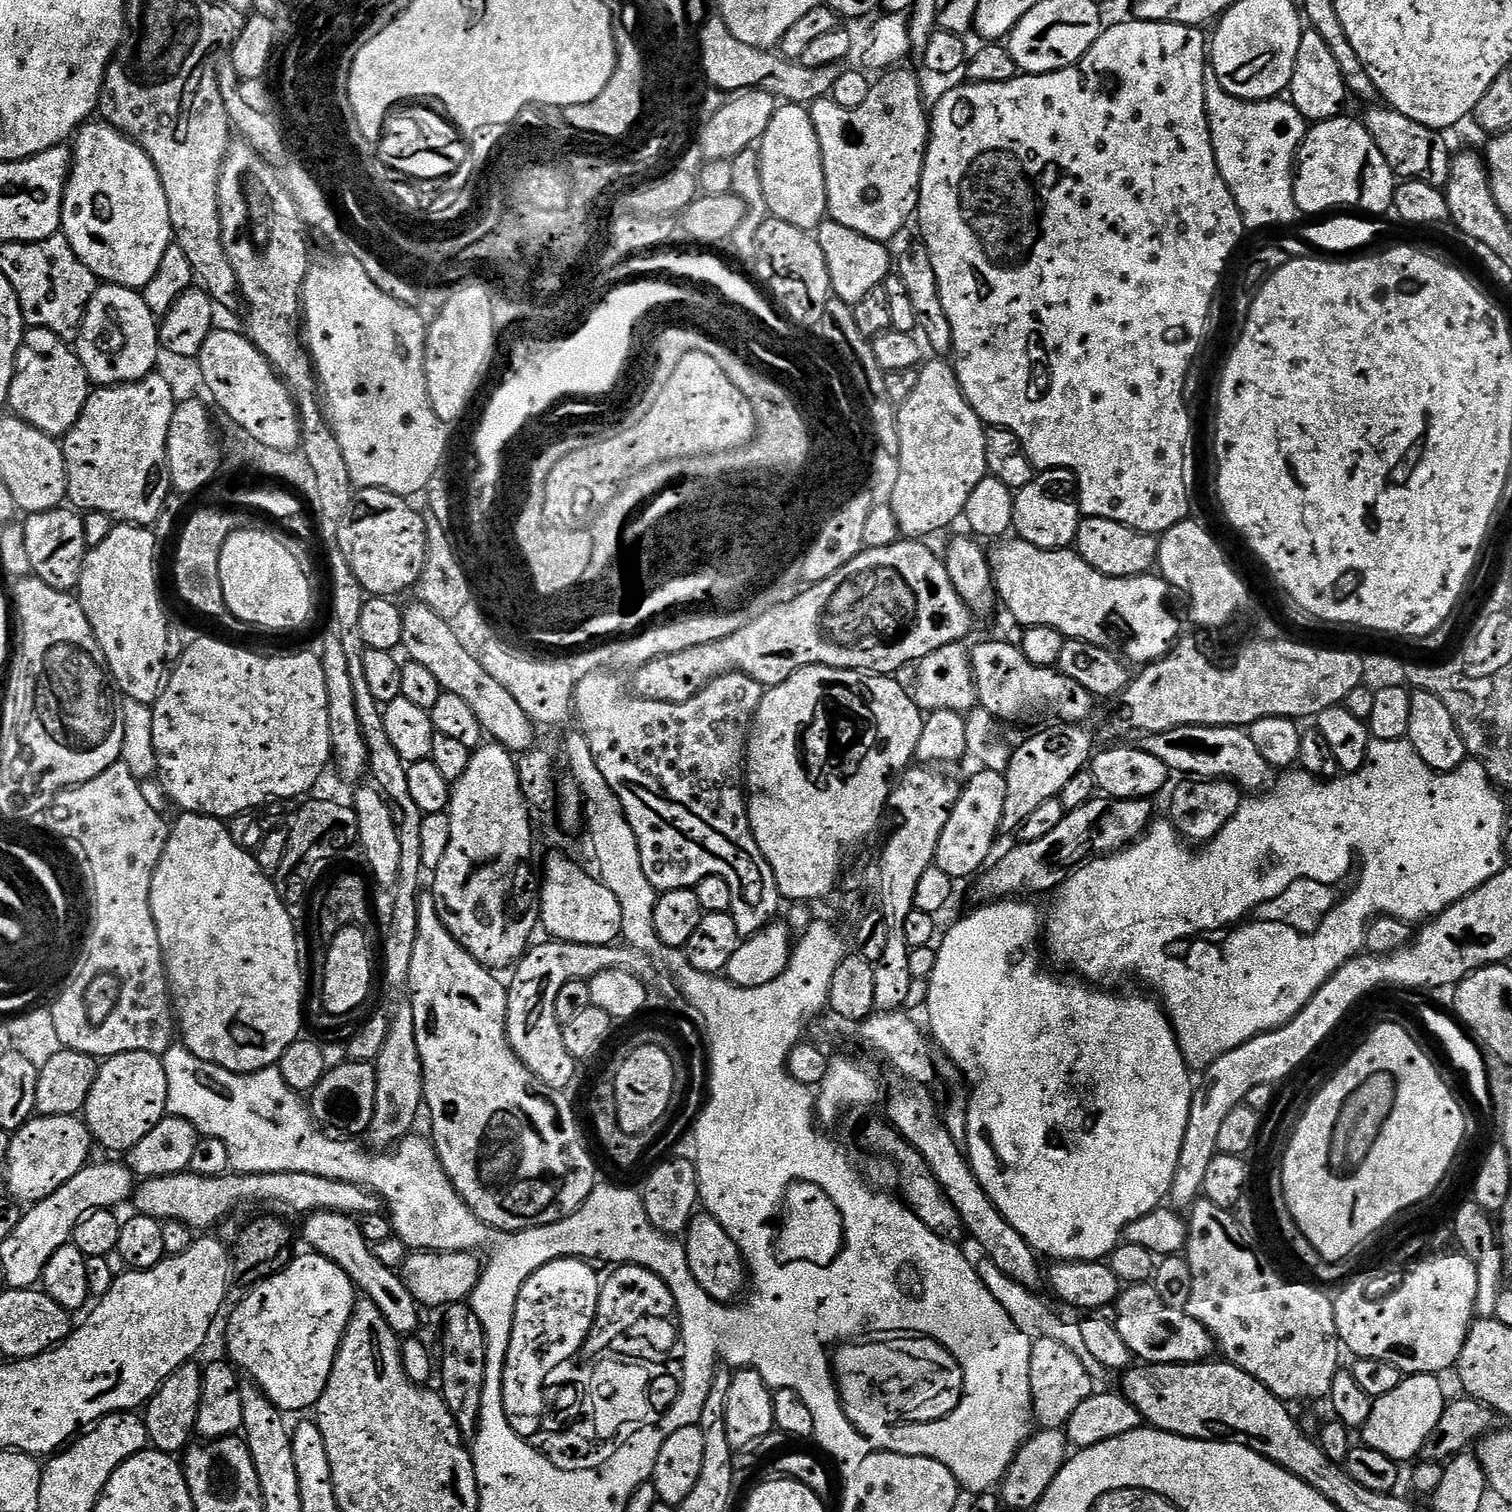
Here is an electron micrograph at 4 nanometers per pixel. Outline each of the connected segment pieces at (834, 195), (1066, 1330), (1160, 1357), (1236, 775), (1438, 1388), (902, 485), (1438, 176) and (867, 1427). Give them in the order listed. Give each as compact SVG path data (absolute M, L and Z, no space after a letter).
M897 66L883 73L873 83L870 94L866 94L866 102L862 102L862 106L846 110L830 98L825 98L812 102L810 111L822 150L828 216L850 230L858 230L858 234L866 238L892 242L892 239L907 226L908 219L911 221L915 217L920 197L924 151L928 149L930 112L927 107L924 109L924 96L920 93L919 78L907 72L904 66Z
M987 1258L980 1260L978 1260L976 1264L976 1273L979 1275L979 1280L986 1286L986 1290L990 1291L990 1294L997 1299L998 1304L1002 1306L1002 1310L1010 1315L1010 1320L1014 1322L1014 1326L1017 1326L1018 1330L1020 1330L1026 1338L1030 1338L1034 1344L1042 1341L1055 1341L1056 1343L1060 1343L1075 1354L1093 1378L1098 1378L1099 1375L1103 1375L1105 1371L1104 1359L1097 1358L1095 1354L1087 1353L1087 1345L1084 1344L1079 1323L1073 1322L1073 1324L1070 1324L1066 1322L1040 1297L1036 1296L1038 1295L1037 1293L1021 1286L1020 1283L1014 1283L1008 1275L998 1270L994 1262L990 1262Z
M1165 1310L1143 1318L1119 1318L1115 1323L1126 1350L1141 1365L1158 1364L1203 1364L1213 1359L1212 1336L1184 1310Z
M1195 724L1154 732L1145 735L1143 740L1144 751L1154 754L1154 758L1158 758L1158 762L1165 764L1173 773L1184 772L1180 774L1188 778L1231 780L1245 793L1256 794L1267 789L1274 776L1274 770L1266 758L1262 758L1258 746L1254 746L1243 727L1209 728L1206 724Z
M1405 1375L1400 1385L1390 1394L1372 1401L1370 1418L1362 1429L1363 1447L1378 1450L1386 1458L1397 1462L1415 1461L1421 1455L1425 1442L1434 1434L1439 1419L1442 1418L1446 1405L1444 1388L1440 1385L1441 1377Z
M932 358L926 364L919 369L920 381L914 386L910 398L906 398L906 402L895 409L900 465L896 468L896 481L892 484L890 503L899 535L904 538L928 538L924 536L950 527L956 519L959 521L963 517L970 494L988 476L986 425L966 402L956 380L955 367L944 358Z
M1376 107L1367 109L1369 112L1362 116L1362 123L1370 138L1374 138L1374 146L1382 150L1382 158L1386 158L1393 174L1400 180L1417 180L1443 189L1450 178L1453 158L1453 153L1448 152L1448 144L1444 141L1445 133L1430 126L1422 126L1422 122L1414 122L1414 118L1406 118L1406 114L1393 108Z
M864 1342L837 1347L830 1360L840 1403L857 1432L876 1438L879 1432L899 1424L931 1424L960 1401L964 1375L951 1352L940 1343L927 1345L928 1360L924 1356L911 1356L892 1344L860 1343Z

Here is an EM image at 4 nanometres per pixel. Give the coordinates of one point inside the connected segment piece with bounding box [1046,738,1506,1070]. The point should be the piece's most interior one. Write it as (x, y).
(1235, 938)

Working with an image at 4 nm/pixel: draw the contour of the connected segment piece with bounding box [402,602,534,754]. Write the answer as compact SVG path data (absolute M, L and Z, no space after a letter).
M416 602L409 608L405 607L403 614L402 648L403 651L408 651L407 659L426 666L434 674L443 691L458 694L463 698L474 709L478 722L495 743L501 744L513 754L521 754L532 748L534 744L532 719L523 712L513 695L501 683L494 682L489 674L486 674L479 659L461 647L449 621L439 617L423 602Z

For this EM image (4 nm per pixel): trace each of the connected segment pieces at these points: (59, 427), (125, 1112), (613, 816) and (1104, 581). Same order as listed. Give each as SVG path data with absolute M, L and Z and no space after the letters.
M28 328L16 355L16 369L10 386L7 407L11 415L25 420L30 426L57 438L78 422L82 406L86 406L90 383L86 370L71 343L50 330Z
M127 1052L107 1057L100 1064L100 1072L94 1078L94 1090L86 1098L82 1119L88 1125L93 1141L112 1152L127 1154L131 1148L138 1146L138 1141L146 1138L158 1122L162 1122L168 1110L168 1091L166 1090L166 1070L163 1059L149 1052Z
M572 728L572 731L569 729L565 733L563 755L566 760L568 758L568 768L572 771L571 779L580 785L586 832L588 828L594 847L604 848L600 852L599 879L608 885L608 889L614 894L614 898L618 898L622 906L623 935L632 936L631 943L636 952L644 954L647 948L657 947L658 944L653 924L658 893L654 886L650 886L650 878L646 878L642 870L642 858L636 849L634 830L628 825L628 819L624 816L614 790L610 790L606 778L602 778L602 770L598 770L594 754L590 754L590 746L579 730Z
M1012 538L1001 548L991 549L988 565L992 568L992 583L996 586L999 603L1024 628L1050 626L1067 639L1106 648L1136 666L1167 656L1181 635L1180 624L1168 609L1169 584L1159 575L1110 578L1091 568L1075 550L1039 548L1019 538Z

